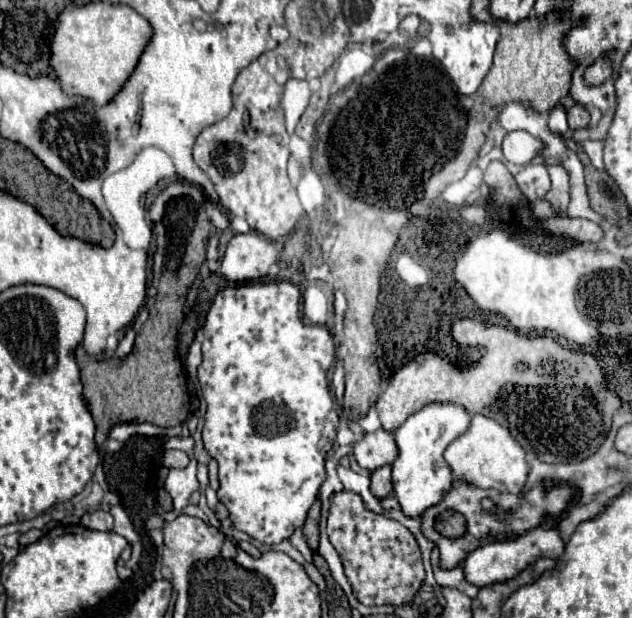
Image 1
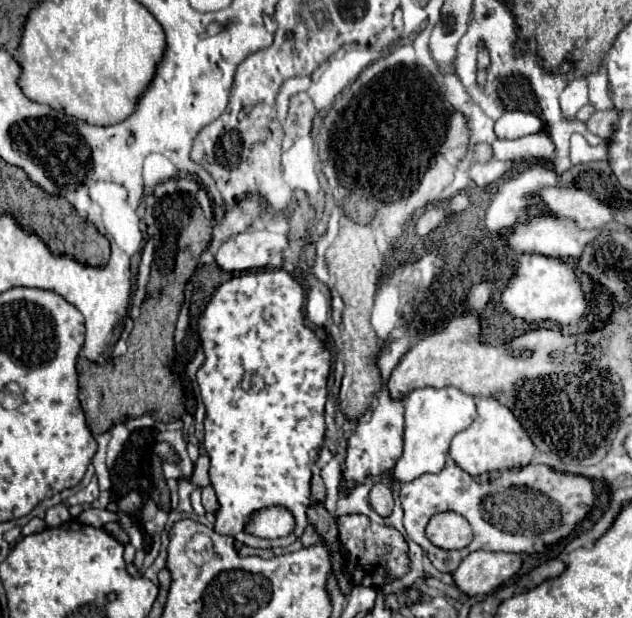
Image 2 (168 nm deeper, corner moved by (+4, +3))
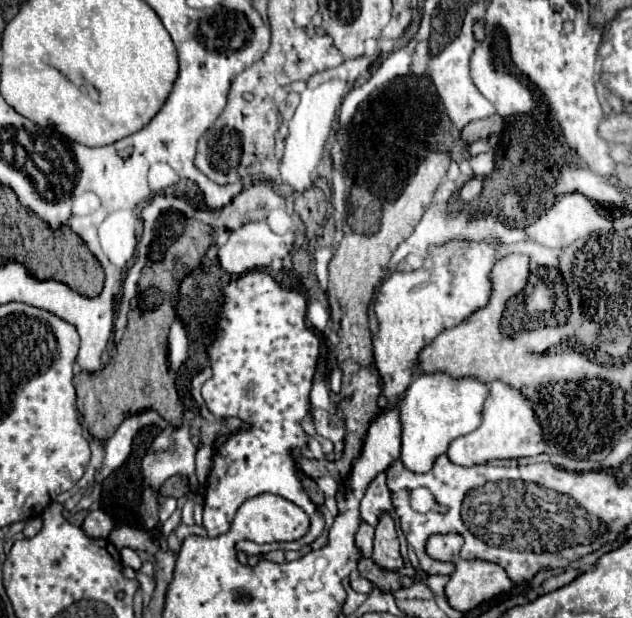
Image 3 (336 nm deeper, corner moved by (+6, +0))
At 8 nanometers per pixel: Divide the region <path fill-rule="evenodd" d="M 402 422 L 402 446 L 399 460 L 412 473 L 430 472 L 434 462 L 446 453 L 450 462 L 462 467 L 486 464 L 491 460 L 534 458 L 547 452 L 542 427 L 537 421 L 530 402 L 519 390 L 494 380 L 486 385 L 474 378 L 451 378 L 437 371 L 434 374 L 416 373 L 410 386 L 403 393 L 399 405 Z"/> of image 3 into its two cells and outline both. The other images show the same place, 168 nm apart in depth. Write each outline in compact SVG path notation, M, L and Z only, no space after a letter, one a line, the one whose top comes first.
M437 371L434 374L416 373L403 393L399 405L402 422L402 446L399 460L412 473L430 472L434 462L447 452L452 440L476 430L482 423L483 404L489 385L474 378L451 378Z
M494 380L489 385L488 397L483 404L482 423L476 430L452 440L447 449L450 462L462 467L486 464L491 460L534 458L546 453L542 427L537 421L530 402L519 390Z

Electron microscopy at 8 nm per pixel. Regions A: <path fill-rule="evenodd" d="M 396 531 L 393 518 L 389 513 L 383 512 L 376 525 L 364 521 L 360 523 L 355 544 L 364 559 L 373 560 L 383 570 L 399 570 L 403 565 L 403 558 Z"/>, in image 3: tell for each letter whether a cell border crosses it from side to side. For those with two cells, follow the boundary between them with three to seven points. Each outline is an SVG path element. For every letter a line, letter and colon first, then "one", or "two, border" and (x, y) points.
A: two, border (375, 525), (372, 542), (371, 558)

